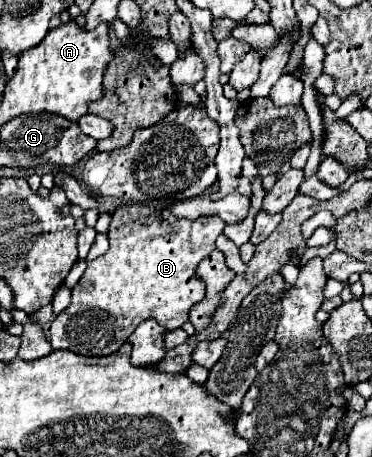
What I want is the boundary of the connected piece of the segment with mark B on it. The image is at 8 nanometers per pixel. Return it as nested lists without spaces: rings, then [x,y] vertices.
[[[121,205],[113,211],[113,221],[109,225],[109,251],[87,263],[87,269],[79,283],[73,287],[71,303],[65,311],[61,311],[49,327],[49,341],[53,349],[67,349],[79,355],[111,355],[115,353],[129,335],[137,329],[137,325],[145,319],[157,319],[159,325],[169,329],[179,329],[187,321],[189,309],[205,297],[205,285],[195,275],[197,263],[207,257],[215,249],[215,239],[223,233],[225,221],[217,219],[217,215],[199,217],[195,221],[179,219],[175,215],[155,209],[155,213],[147,217],[139,217],[135,205]]]

